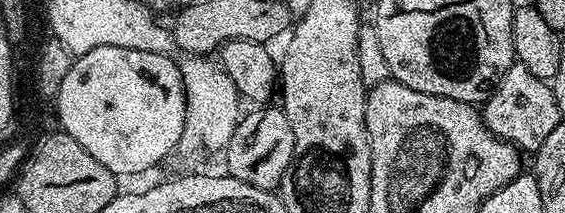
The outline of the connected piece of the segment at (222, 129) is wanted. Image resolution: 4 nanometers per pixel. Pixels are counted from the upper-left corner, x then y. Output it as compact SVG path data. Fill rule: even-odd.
M191 55L186 58L187 62L182 62L183 70L183 90L187 96L187 110L185 111L185 127L181 131L181 139L177 146L178 156L195 157L198 153L203 153L206 149L226 150L229 139L233 131L239 125L241 116L241 98L233 79L214 60L203 55Z

